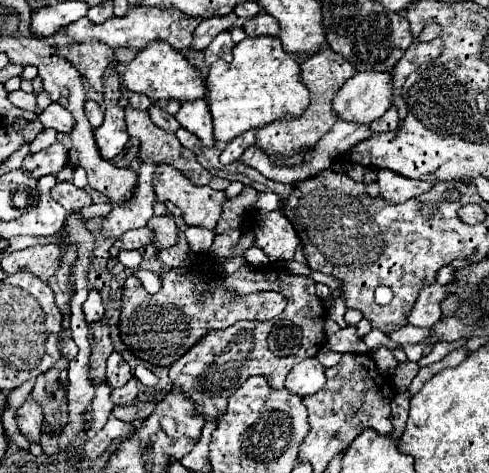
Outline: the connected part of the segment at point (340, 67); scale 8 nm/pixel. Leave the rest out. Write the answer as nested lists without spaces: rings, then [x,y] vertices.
[[[325,48],[319,54],[309,56],[301,64],[301,80],[311,94],[311,104],[307,106],[303,116],[283,118],[263,127],[263,130],[259,130],[255,134],[255,146],[259,150],[267,152],[269,158],[273,158],[273,156],[291,158],[297,152],[311,150],[329,132],[329,128],[337,122],[335,112],[331,112],[331,100],[333,100],[335,92],[345,84],[345,80],[351,78],[353,74],[355,74],[355,68],[351,68],[351,64],[347,60],[343,60],[343,56],[339,56],[337,52],[331,52],[331,48]]]

